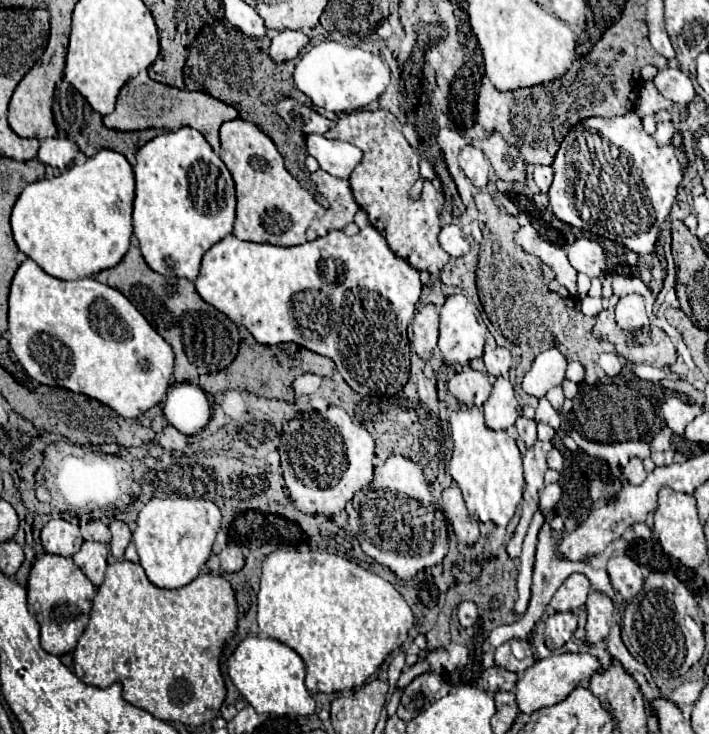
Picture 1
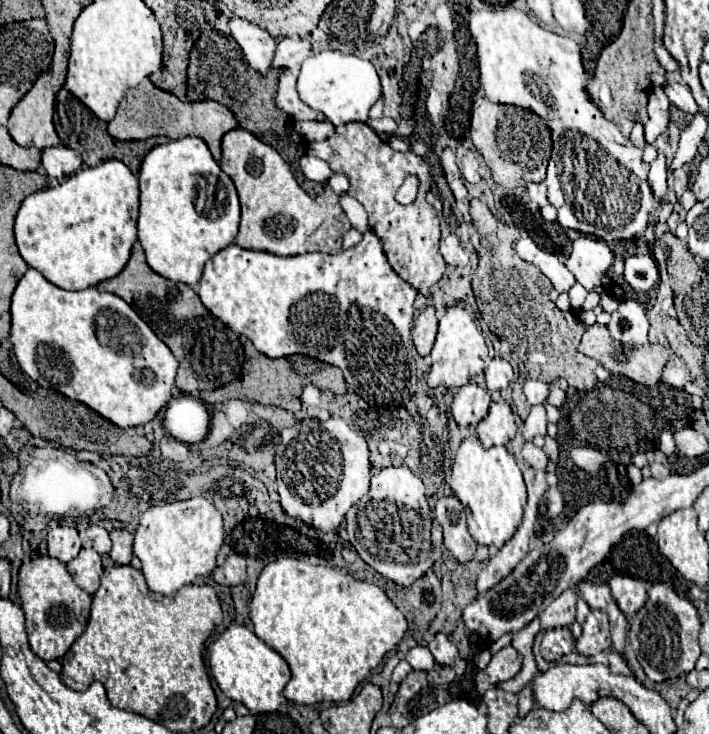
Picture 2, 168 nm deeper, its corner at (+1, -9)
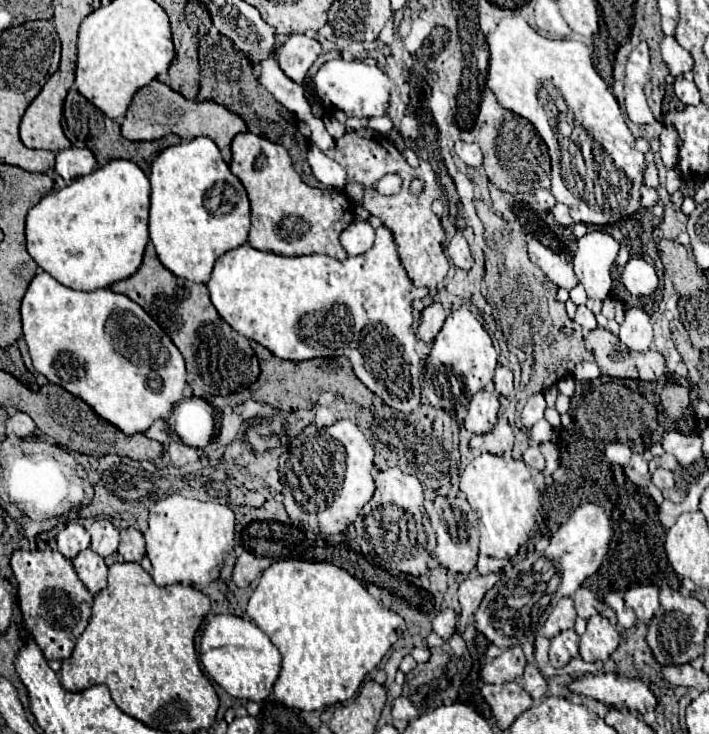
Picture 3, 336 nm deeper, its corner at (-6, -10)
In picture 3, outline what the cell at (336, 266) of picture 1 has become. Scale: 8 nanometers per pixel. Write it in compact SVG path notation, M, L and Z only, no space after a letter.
M386 226L376 230L376 242L368 252L346 260L324 254L288 258L242 244L216 260L208 290L218 314L238 334L262 344L274 356L294 362L320 356L346 356L350 358L358 380L388 406L408 414L420 404L422 368L416 354L418 338L412 322L412 300L426 296L426 292L416 288L408 278L396 252L394 236Z

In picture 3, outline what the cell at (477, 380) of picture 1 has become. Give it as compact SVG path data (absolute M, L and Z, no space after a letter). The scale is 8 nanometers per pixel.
M480 390L468 406L468 414L466 414L466 420L464 420L466 430L474 432L474 434L492 432L492 428L496 426L498 408L500 408L500 404L498 404L496 394Z

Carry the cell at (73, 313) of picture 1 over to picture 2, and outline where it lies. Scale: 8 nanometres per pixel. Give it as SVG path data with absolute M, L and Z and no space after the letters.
M27 269L11 303L11 343L21 369L41 387L53 387L77 399L121 429L149 423L171 399L177 373L177 359L151 327L117 295L101 293L95 287L65 291L49 283L39 271Z

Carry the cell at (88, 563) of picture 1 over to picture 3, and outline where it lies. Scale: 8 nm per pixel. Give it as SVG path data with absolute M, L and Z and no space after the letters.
M86 548L82 550L74 560L74 570L78 574L78 578L84 582L84 586L92 592L92 594L98 594L100 590L106 588L106 572L108 572L108 566L104 562L102 556L94 554L94 550Z

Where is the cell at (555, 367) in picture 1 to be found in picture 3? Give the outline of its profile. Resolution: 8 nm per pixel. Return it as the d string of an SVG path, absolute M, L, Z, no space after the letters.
M542 393L532 395L521 413L523 425L527 429L531 429L532 426L544 416L544 408L546 408L544 395Z

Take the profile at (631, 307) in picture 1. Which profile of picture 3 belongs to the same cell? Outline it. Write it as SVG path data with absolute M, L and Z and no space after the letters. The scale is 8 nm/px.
M632 308L630 312L626 312L618 338L628 350L634 352L648 350L652 346L652 324L648 314L640 308Z

